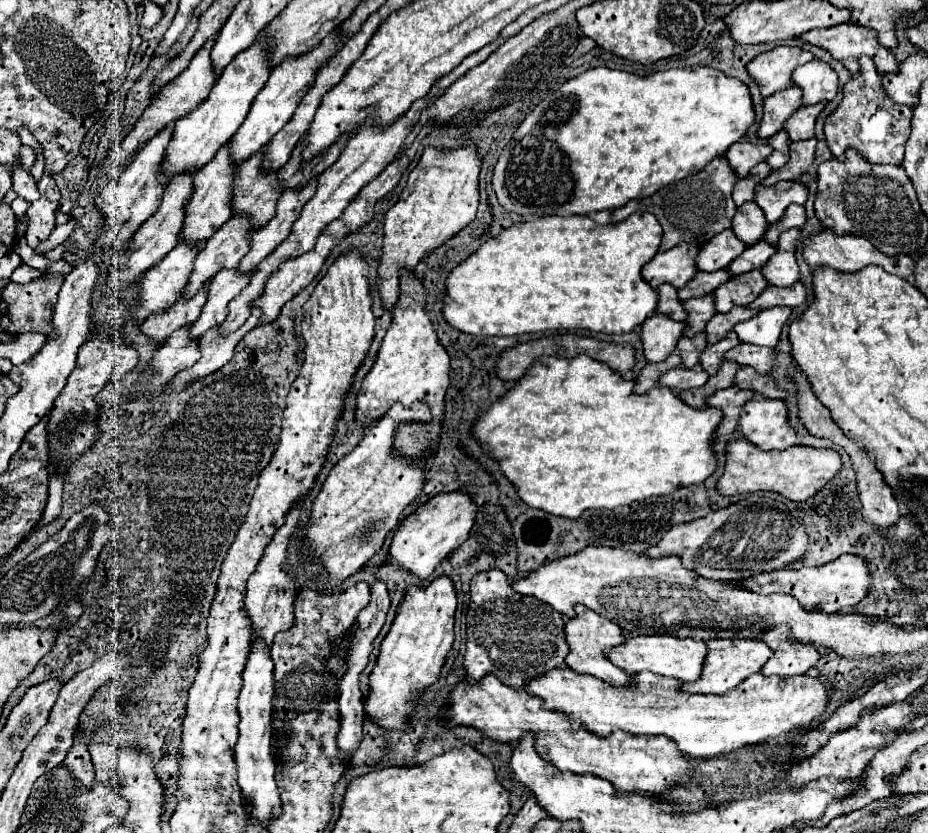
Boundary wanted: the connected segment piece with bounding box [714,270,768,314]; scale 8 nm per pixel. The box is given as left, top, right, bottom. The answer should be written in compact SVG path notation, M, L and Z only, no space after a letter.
M750 270L740 276L732 276L724 286L714 292L716 312L730 312L736 306L748 306L768 286L760 270Z

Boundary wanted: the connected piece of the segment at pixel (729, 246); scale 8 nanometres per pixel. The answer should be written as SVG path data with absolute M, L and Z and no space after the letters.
M724 230L700 248L696 256L696 270L702 270L702 272L724 270L736 256L742 254L742 250L744 250L744 244L732 234L732 230Z

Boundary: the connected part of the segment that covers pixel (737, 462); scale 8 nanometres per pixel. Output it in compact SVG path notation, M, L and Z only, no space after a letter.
M734 438L726 446L726 466L716 482L716 490L722 496L750 494L750 492L778 492L780 496L804 502L812 498L826 482L830 482L842 468L842 460L834 450L818 450L806 446L792 446L788 450L762 452L756 450L746 438Z

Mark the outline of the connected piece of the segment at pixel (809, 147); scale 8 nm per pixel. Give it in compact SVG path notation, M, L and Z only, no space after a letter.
M816 138L792 142L790 144L790 160L782 168L772 170L764 180L760 180L760 184L774 186L778 180L796 180L812 164L814 148L816 148Z

